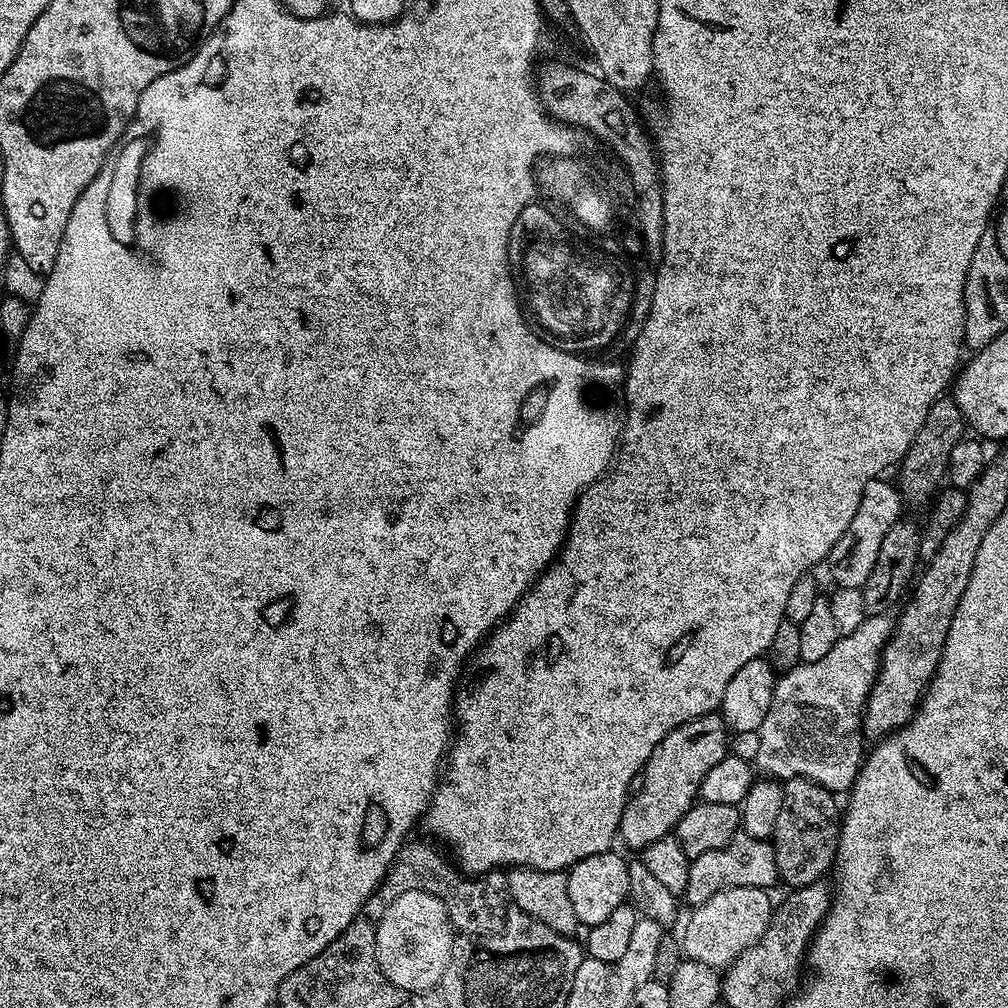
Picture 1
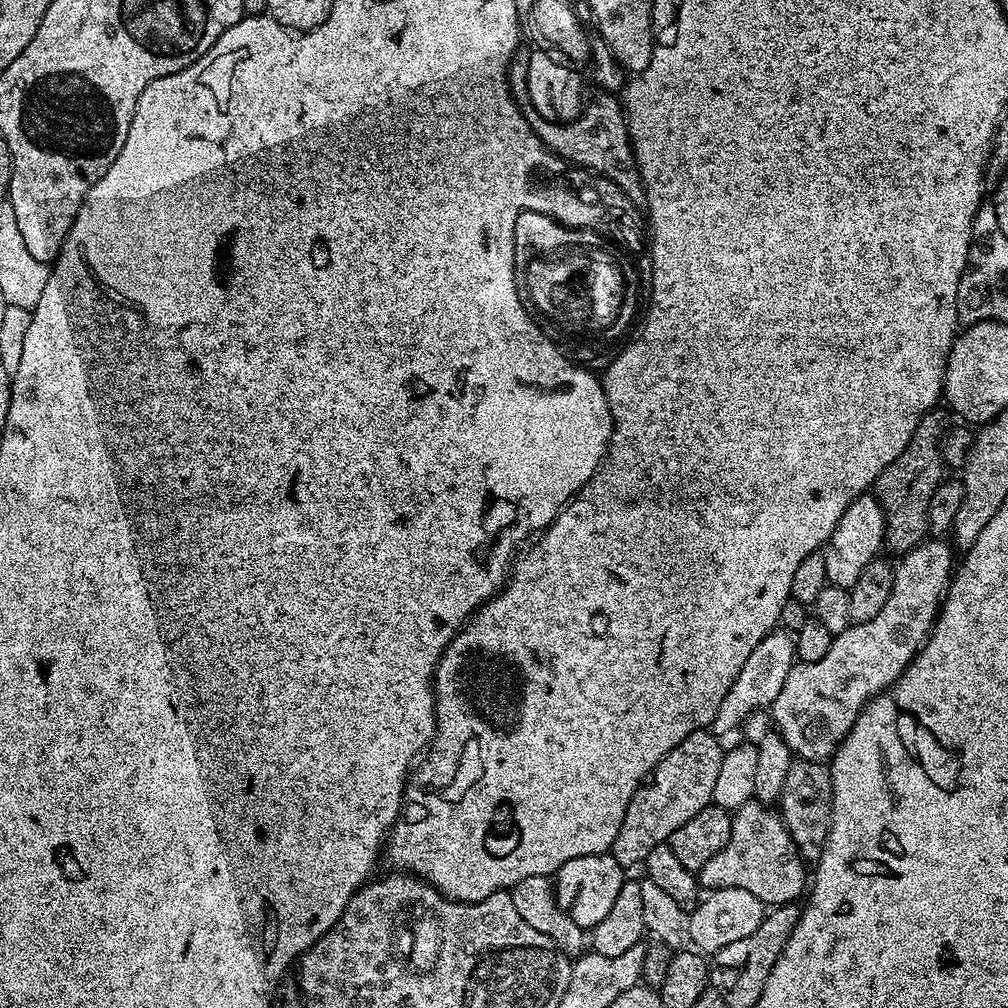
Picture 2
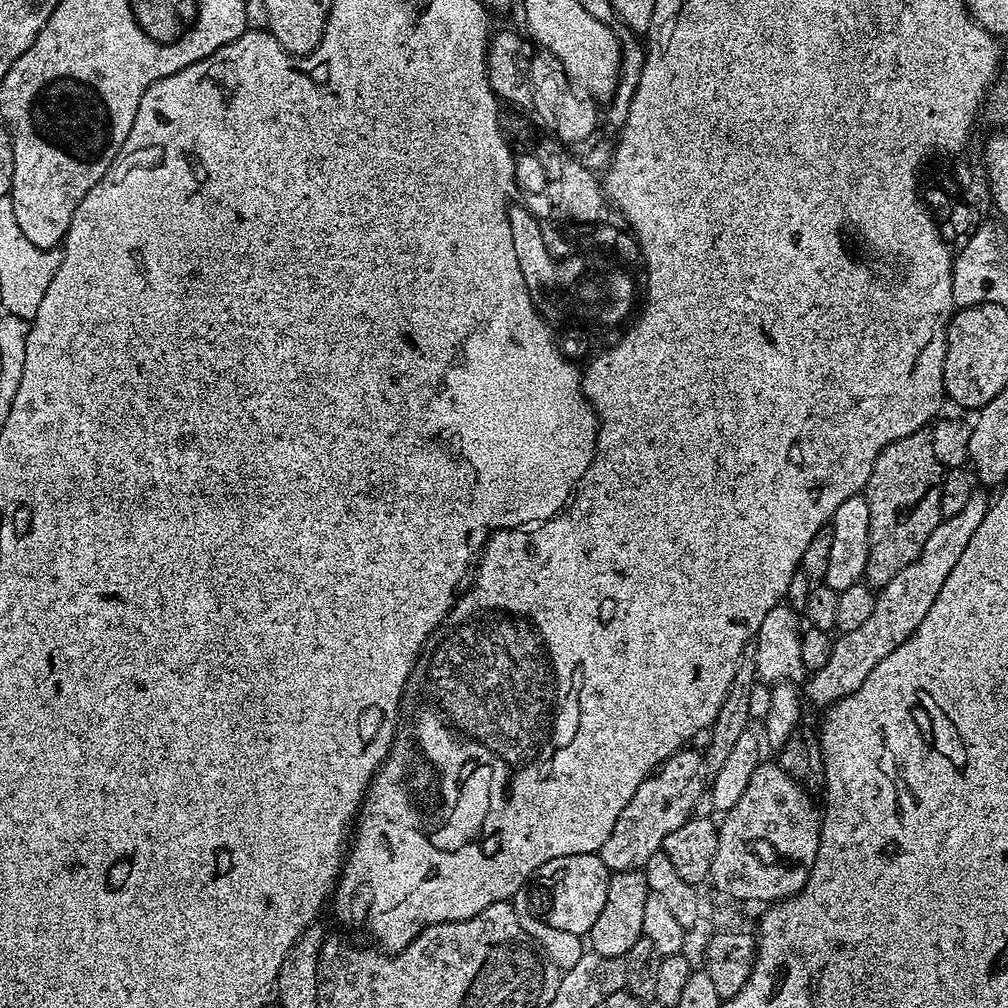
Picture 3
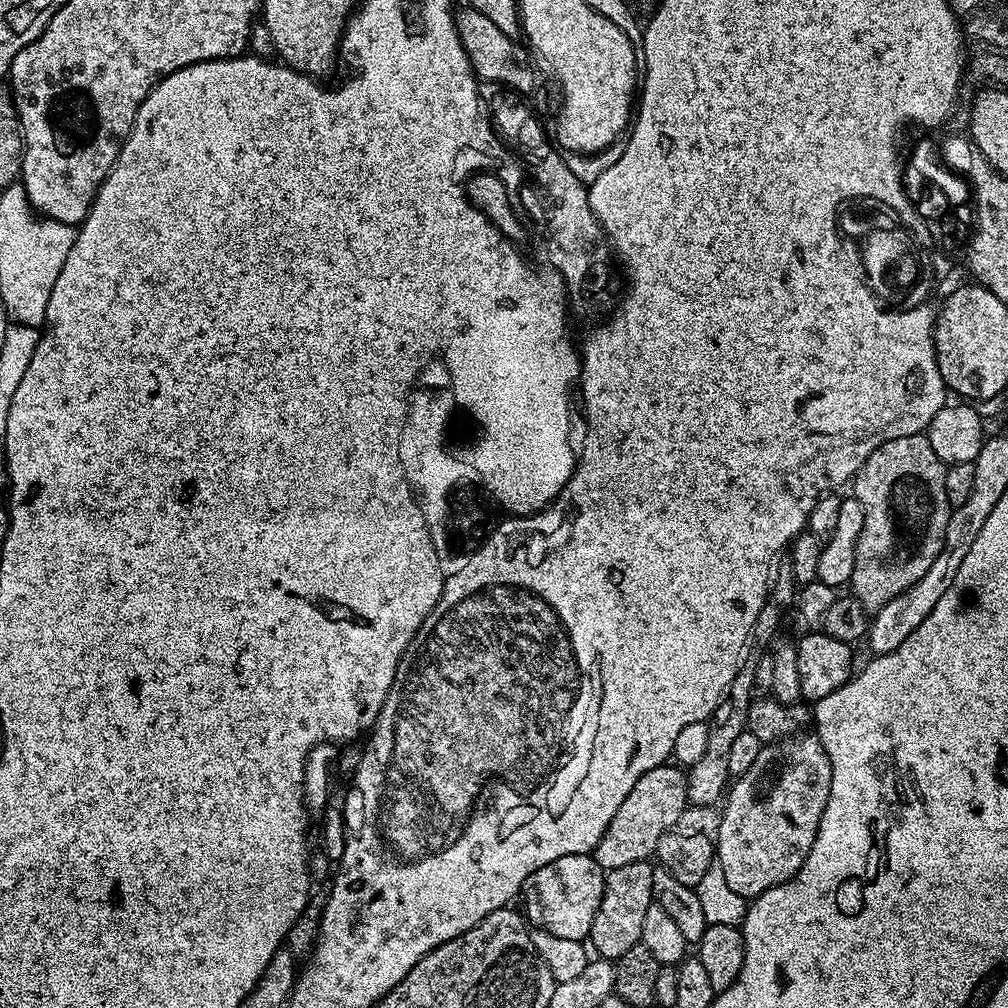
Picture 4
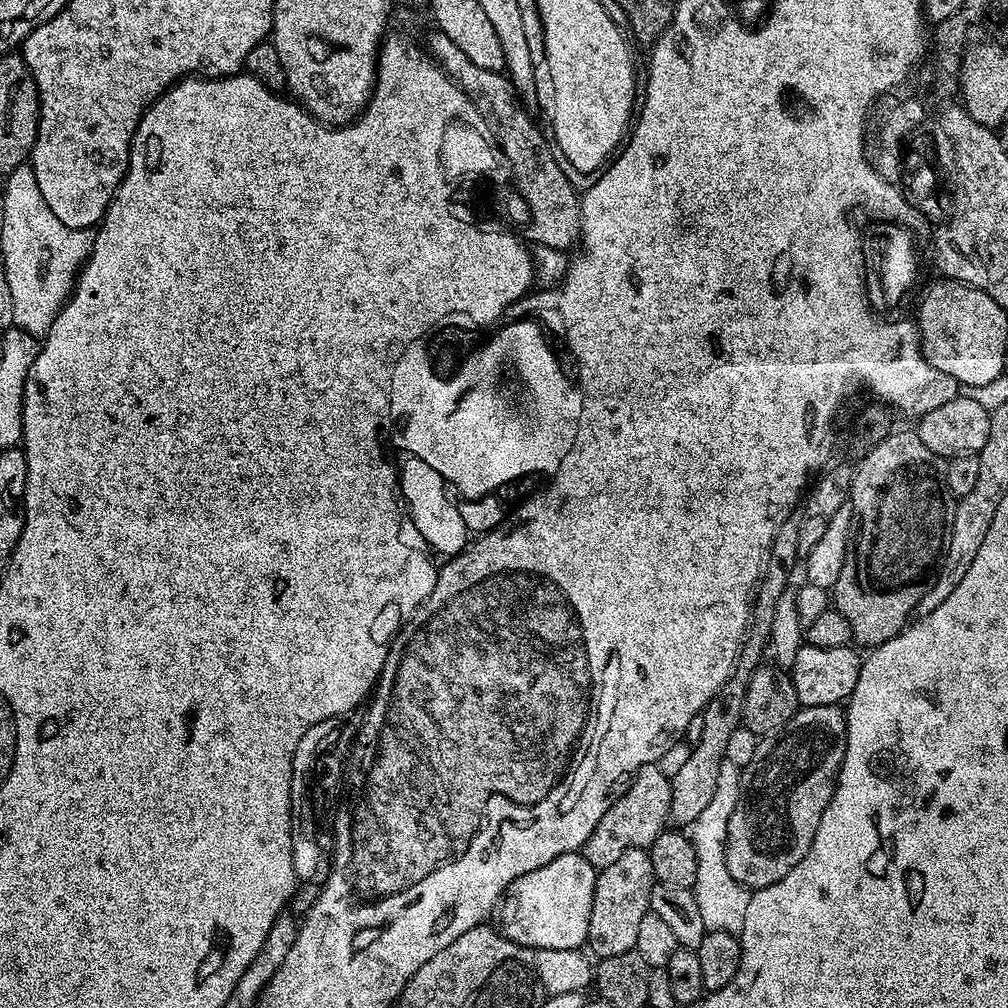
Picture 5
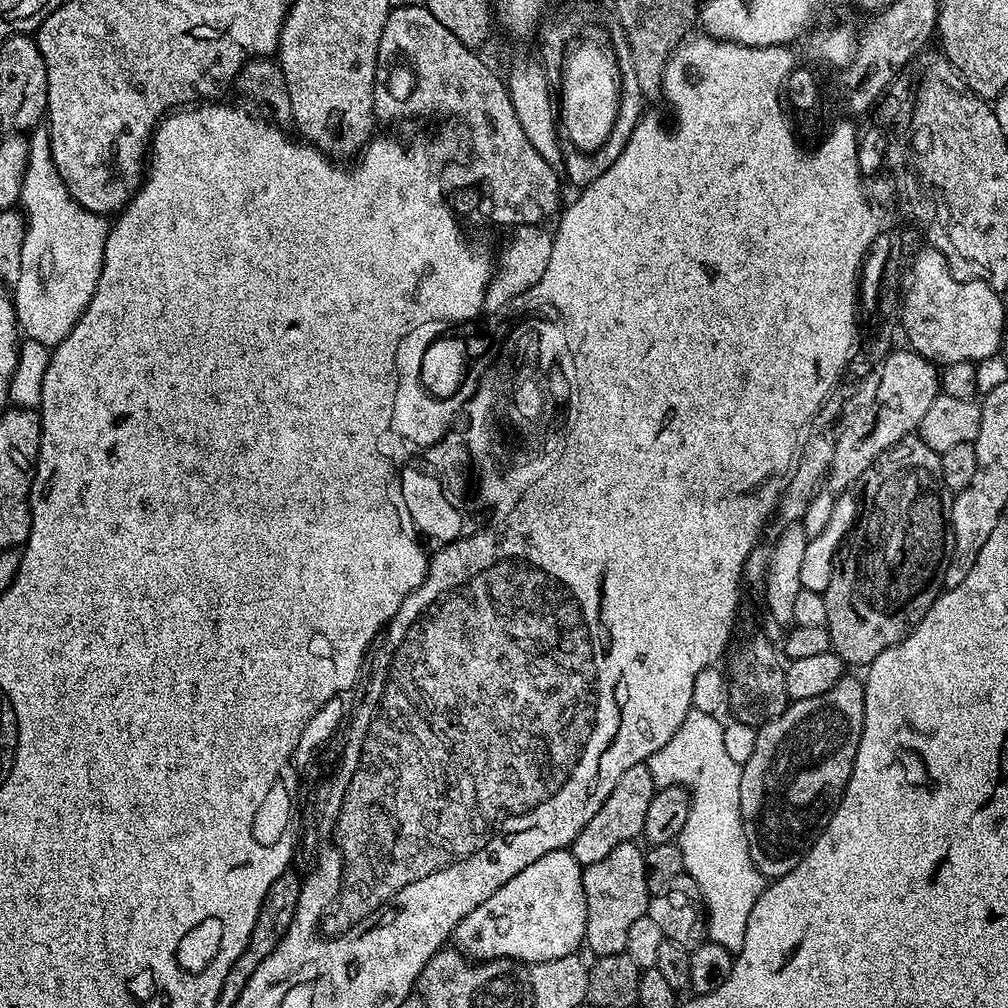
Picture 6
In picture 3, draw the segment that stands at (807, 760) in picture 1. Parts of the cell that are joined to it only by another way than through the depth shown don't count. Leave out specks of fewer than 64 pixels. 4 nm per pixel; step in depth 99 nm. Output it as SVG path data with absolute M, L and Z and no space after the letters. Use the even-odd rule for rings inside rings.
M973 494L970 502L966 502L960 513L941 519L934 534L926 538L926 546L922 546L922 554L918 554L918 558L910 562L906 570L898 570L898 574L890 578L885 588L879 589L874 614L870 614L870 619L858 630L843 633L839 637L840 640L837 639L833 643L832 653L826 666L815 669L809 675L812 677L809 678L808 685L803 685L802 688L807 703L809 700L812 704L827 706L856 692L858 686L866 682L870 670L874 670L874 666L878 666L878 662L882 662L886 654L898 650L898 646L902 646L902 642L906 642L906 638L910 638L910 634L918 630L922 618L926 618L930 606L934 606L934 598L938 598L938 590L942 590L942 582L950 578L950 570L954 570L958 558L962 558L962 550L966 550L970 538L974 538L974 530L982 526L982 518L986 518L989 503L989 497Z

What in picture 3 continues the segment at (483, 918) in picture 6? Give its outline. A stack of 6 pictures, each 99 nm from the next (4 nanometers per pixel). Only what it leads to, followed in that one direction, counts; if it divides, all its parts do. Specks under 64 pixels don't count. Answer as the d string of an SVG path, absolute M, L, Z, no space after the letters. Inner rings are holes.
M595 852L550 858L550 862L542 865L532 877L527 899L532 911L550 926L558 926L558 930L580 937L588 934L598 914L602 914L602 906L606 906L609 875L602 858Z

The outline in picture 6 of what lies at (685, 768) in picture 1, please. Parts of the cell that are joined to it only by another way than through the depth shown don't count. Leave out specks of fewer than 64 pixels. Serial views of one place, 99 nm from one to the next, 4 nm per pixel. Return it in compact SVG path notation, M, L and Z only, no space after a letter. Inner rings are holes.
M647 763L630 766L630 770L618 778L614 790L610 790L606 802L598 806L598 814L594 814L594 818L590 818L590 822L586 822L586 826L582 826L580 833L572 839L570 850L577 862L582 866L602 862L602 858L606 858L614 846L635 841L643 833L646 810L650 807L650 798L654 798L657 790Z

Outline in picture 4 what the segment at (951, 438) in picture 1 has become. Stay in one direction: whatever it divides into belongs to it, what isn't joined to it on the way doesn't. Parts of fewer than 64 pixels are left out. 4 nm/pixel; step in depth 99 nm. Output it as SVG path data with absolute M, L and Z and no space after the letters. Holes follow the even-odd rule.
M927 435L894 438L882 442L866 458L854 477L856 492L854 499L862 506L862 534L858 534L858 546L854 554L854 570L850 581L851 595L864 607L864 611L875 614L898 594L920 580L934 566L938 554L944 551L944 535L950 515L946 498L946 465L934 454Z

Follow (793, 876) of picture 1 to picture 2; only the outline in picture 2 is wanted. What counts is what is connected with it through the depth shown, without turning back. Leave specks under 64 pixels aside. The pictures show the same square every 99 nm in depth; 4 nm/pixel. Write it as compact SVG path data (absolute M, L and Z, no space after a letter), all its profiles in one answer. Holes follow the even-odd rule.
M797 759L790 770L786 770L786 782L782 782L778 811L801 858L806 862L819 860L828 841L832 813L832 774L829 765L818 760Z

